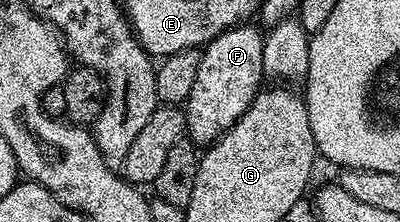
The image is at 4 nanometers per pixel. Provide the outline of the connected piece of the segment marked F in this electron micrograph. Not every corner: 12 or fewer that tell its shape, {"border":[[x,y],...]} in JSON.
{"border":[[237,25],[204,44],[186,135],[211,145],[265,82],[264,35]]}

